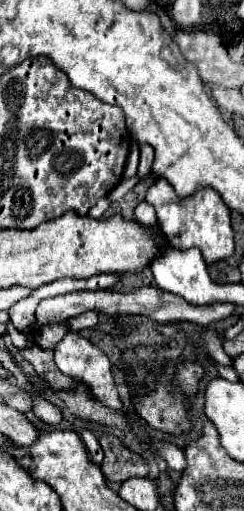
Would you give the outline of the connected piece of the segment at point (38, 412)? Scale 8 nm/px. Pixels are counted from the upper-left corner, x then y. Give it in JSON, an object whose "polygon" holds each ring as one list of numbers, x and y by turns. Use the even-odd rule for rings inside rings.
{"polygon":[[34,397,34,409,32,411,40,421,44,421,48,425,62,423,62,411,54,403,50,403,50,401,42,399,42,397]]}

